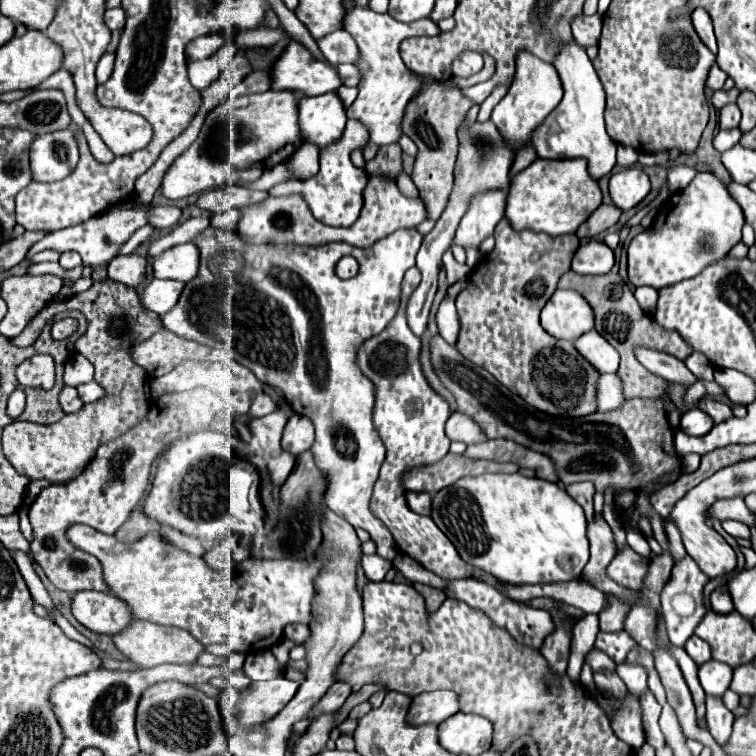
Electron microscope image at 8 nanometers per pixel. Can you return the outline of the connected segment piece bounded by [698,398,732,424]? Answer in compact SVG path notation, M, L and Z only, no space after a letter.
M702 398L700 404L698 404L700 410L704 410L708 416L712 416L712 420L718 424L722 420L728 420L732 416L732 410L728 404L722 404L718 400L712 400L712 398Z

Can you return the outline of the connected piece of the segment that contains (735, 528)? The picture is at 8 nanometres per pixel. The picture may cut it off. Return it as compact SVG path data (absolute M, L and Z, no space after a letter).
M726 520L722 522L722 528L730 536L734 536L734 538L746 538L746 540L750 540L750 528L746 524L742 524L742 522Z

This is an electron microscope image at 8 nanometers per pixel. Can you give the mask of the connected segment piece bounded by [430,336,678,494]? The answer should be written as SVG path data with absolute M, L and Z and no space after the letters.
M440 336L430 340L430 362L440 382L456 398L456 412L472 416L486 438L508 438L550 456L564 486L574 482L592 482L596 492L602 494L608 488L612 488L614 494L622 490L638 492L642 484L650 484L650 480L658 480L666 476L666 472L674 472L674 464L678 464L672 428L660 398L632 398L612 412L594 412L582 418L558 418L534 410L520 396L496 382L490 372L466 360Z

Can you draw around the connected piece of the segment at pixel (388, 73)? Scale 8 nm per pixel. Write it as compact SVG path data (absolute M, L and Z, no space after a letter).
M354 8L344 16L344 30L352 34L358 44L360 56L354 66L360 68L360 82L358 82L358 98L348 110L348 118L358 118L370 130L370 142L380 146L394 144L402 136L402 116L406 104L418 94L424 84L430 84L432 76L422 76L406 68L400 58L400 42L410 36L438 36L440 28L430 20L416 20L410 24L396 22L392 16L376 14L370 8Z

